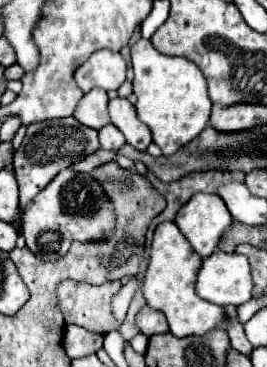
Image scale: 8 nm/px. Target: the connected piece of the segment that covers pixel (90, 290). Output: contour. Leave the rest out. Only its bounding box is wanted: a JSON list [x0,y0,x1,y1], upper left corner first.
[58,280,122,334]

